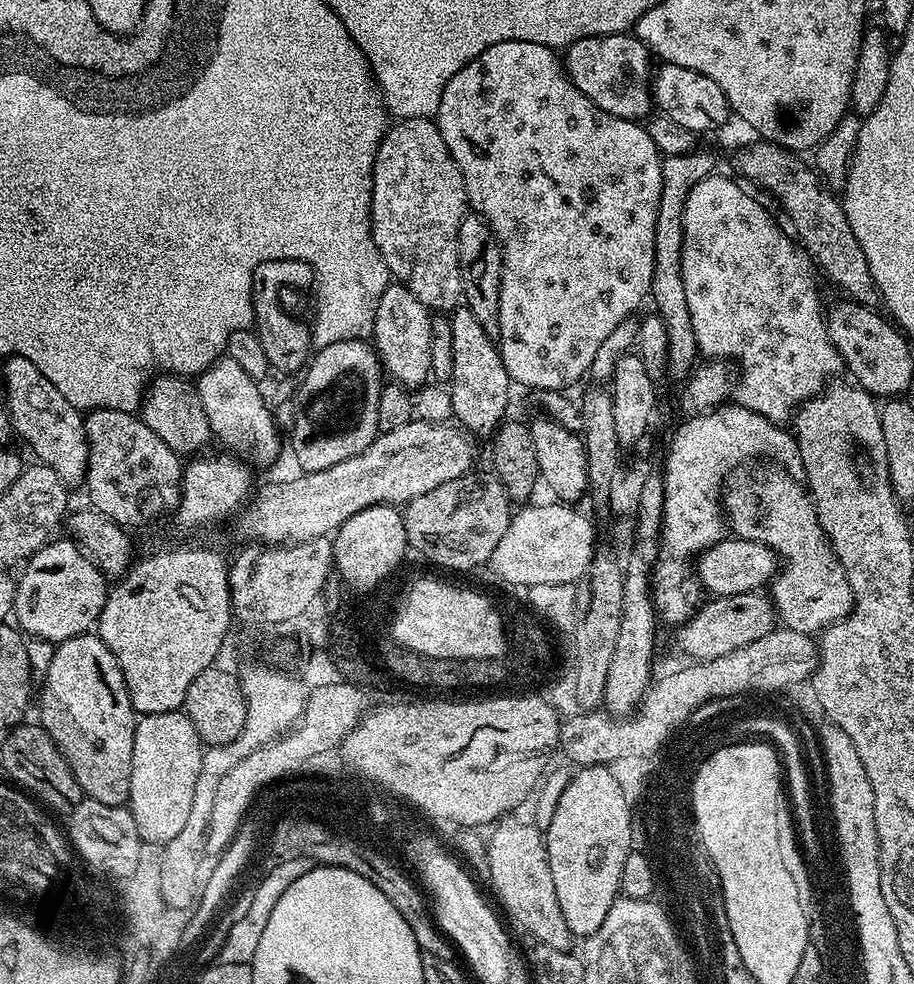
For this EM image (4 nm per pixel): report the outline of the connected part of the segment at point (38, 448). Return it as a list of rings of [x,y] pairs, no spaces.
[[[10,356],[3,361],[2,368],[4,368],[5,400],[3,403],[12,420],[13,433],[17,437],[21,436],[32,447],[32,452],[36,455],[35,459],[49,467],[50,470],[54,470],[64,485],[83,485],[88,474],[88,439],[81,409],[73,406],[66,398],[66,394],[62,394],[62,390],[58,390],[58,386],[54,386],[54,382],[50,382],[50,378],[46,378],[46,374],[42,374],[42,370],[38,370],[38,366],[34,366],[26,358]]]

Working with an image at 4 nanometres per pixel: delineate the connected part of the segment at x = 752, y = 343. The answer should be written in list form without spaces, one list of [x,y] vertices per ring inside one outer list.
[[[713,174],[698,182],[698,186],[690,190],[690,198],[686,198],[682,238],[686,306],[690,310],[699,355],[713,361],[731,362],[738,369],[731,399],[746,410],[754,410],[757,416],[765,416],[770,423],[784,426],[793,419],[801,404],[819,396],[833,378],[839,377],[836,375],[842,372],[844,360],[828,337],[826,312],[823,307],[820,309],[820,292],[816,289],[816,276],[808,256],[743,188],[745,185],[740,184],[728,176]]]

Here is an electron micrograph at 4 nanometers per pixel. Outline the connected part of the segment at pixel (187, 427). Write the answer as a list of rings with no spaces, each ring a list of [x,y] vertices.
[[[160,374],[147,385],[142,401],[142,419],[181,458],[192,458],[203,453],[207,449],[204,447],[214,440],[212,427],[206,418],[206,410],[202,410],[202,398],[198,398],[195,383],[183,376]]]

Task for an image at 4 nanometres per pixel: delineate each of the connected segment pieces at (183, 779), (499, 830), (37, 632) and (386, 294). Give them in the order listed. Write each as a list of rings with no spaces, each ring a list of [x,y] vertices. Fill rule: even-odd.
[[[183,710],[141,715],[137,719],[127,807],[145,845],[166,845],[178,838],[186,826],[190,805],[194,803],[194,786],[198,786],[198,770],[202,770],[204,749],[194,722],[190,722]]]
[[[509,814],[495,823],[490,840],[487,839],[490,868],[490,888],[503,908],[534,938],[537,943],[569,951],[574,937],[563,917],[554,878],[551,877],[547,843],[533,821]]]
[[[48,540],[23,568],[24,573],[15,581],[16,595],[12,606],[14,620],[16,618],[15,623],[21,633],[57,645],[91,633],[97,627],[102,606],[106,606],[110,584],[91,556],[75,540]]]
[[[399,282],[389,283],[379,298],[378,311],[374,318],[372,345],[380,359],[383,371],[395,383],[409,390],[423,387],[431,377],[430,338],[432,337],[432,319],[426,309],[410,290]]]

